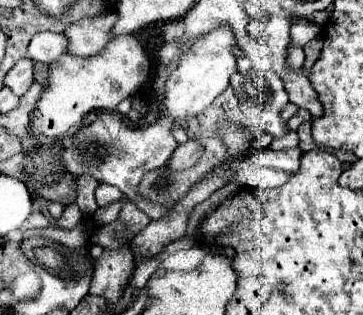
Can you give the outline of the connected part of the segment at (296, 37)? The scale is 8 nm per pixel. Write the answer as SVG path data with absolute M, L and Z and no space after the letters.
M303 21L303 23L297 23L293 25L291 29L291 41L299 47L303 47L305 43L309 43L311 39L319 37L319 25L313 23L313 21Z

